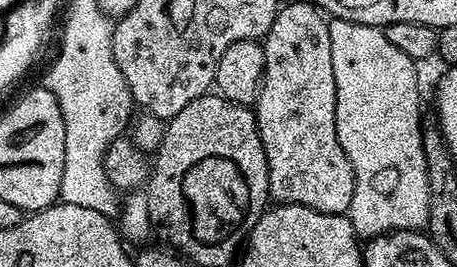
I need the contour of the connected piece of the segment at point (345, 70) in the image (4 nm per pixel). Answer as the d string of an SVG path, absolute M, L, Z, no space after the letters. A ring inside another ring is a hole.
M329 20L331 34L331 66L335 70L335 134L339 138L339 146L343 146L343 154L347 154L347 162L351 162L353 171L353 193L351 206L347 213L353 223L354 233L361 238L385 236L388 232L416 232L424 229L428 222L428 170L424 160L424 150L421 148L423 121L421 112L417 109L417 72L414 61L404 59L401 52L391 42L387 42L384 31L371 24L356 24L350 20Z

